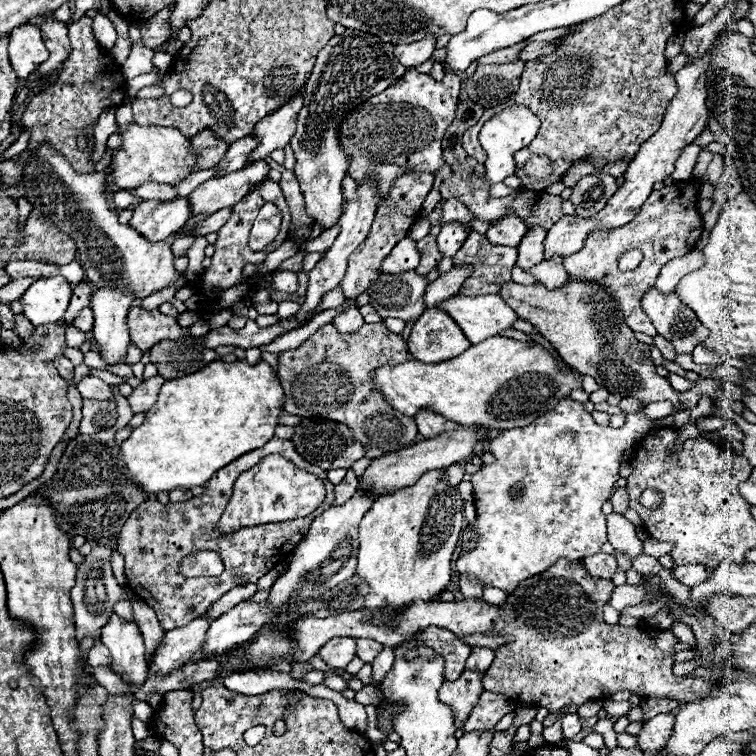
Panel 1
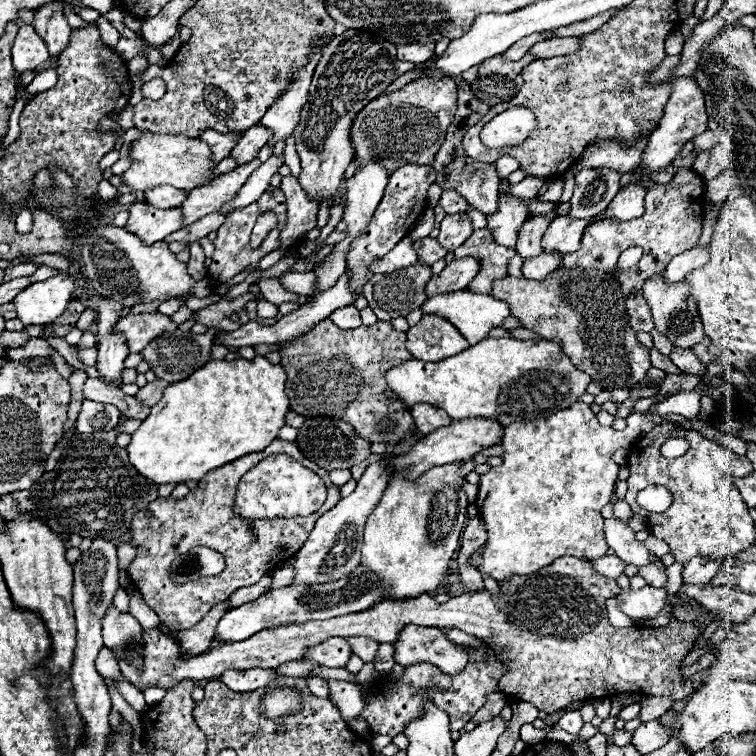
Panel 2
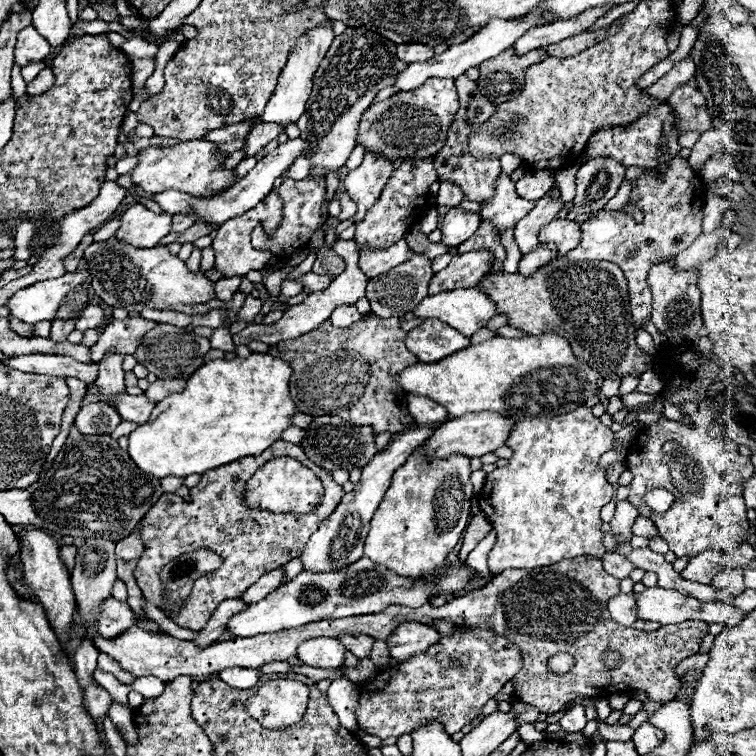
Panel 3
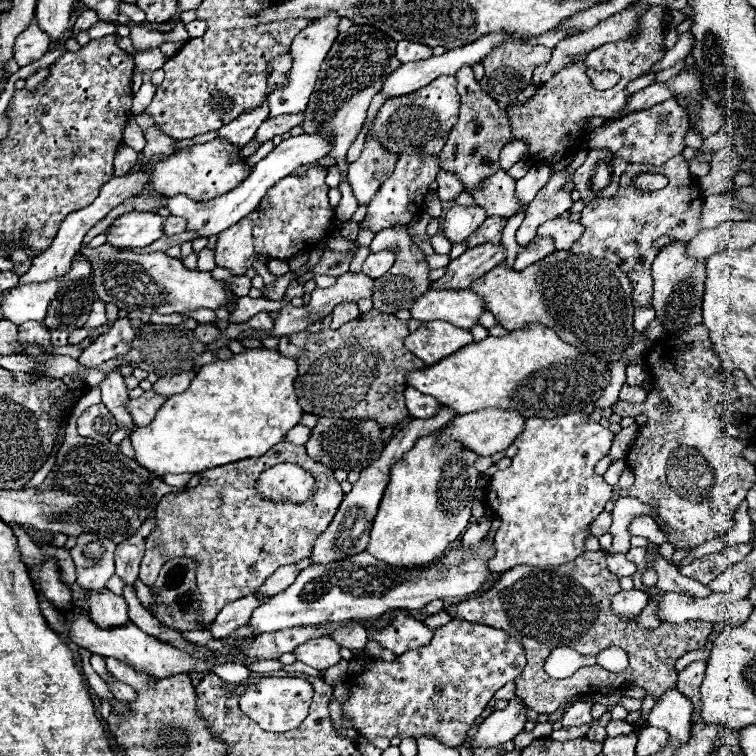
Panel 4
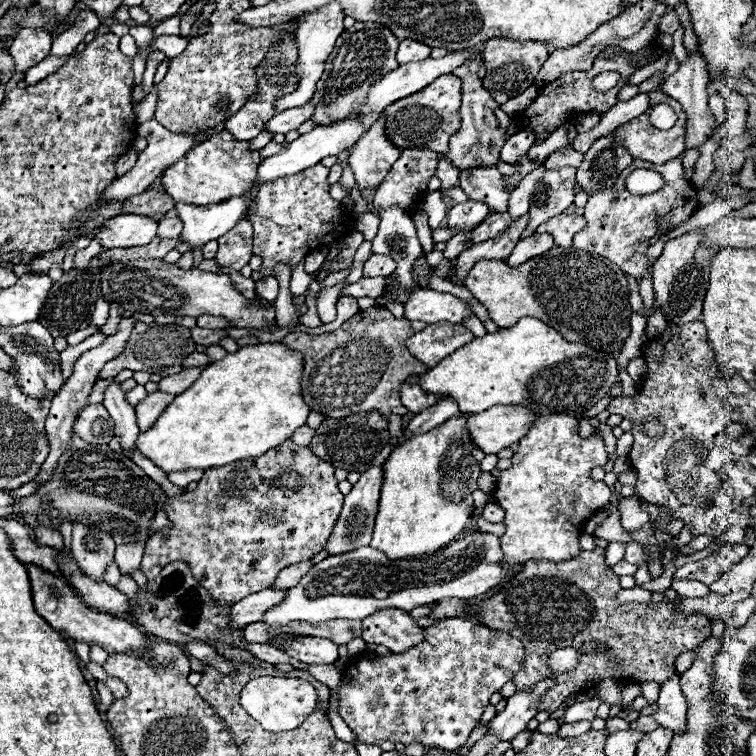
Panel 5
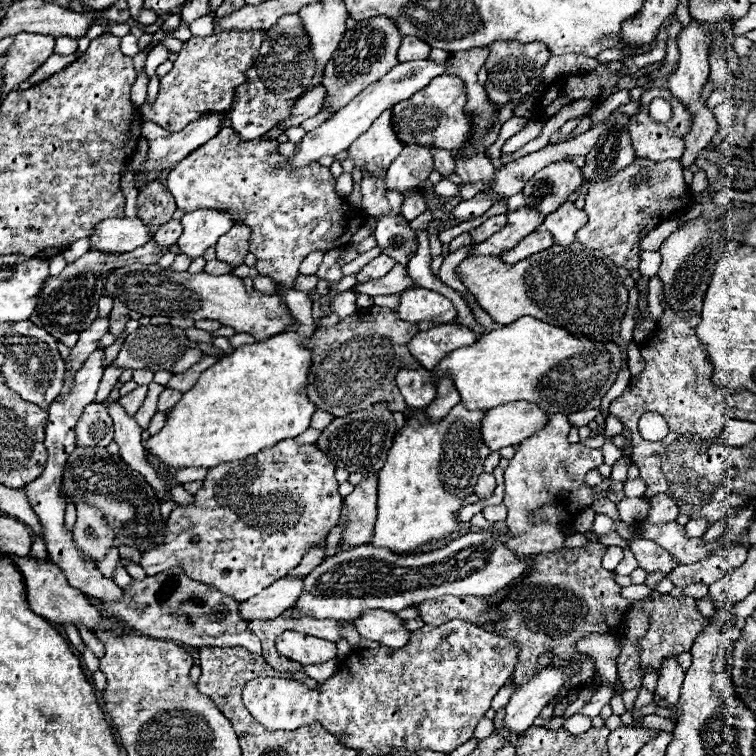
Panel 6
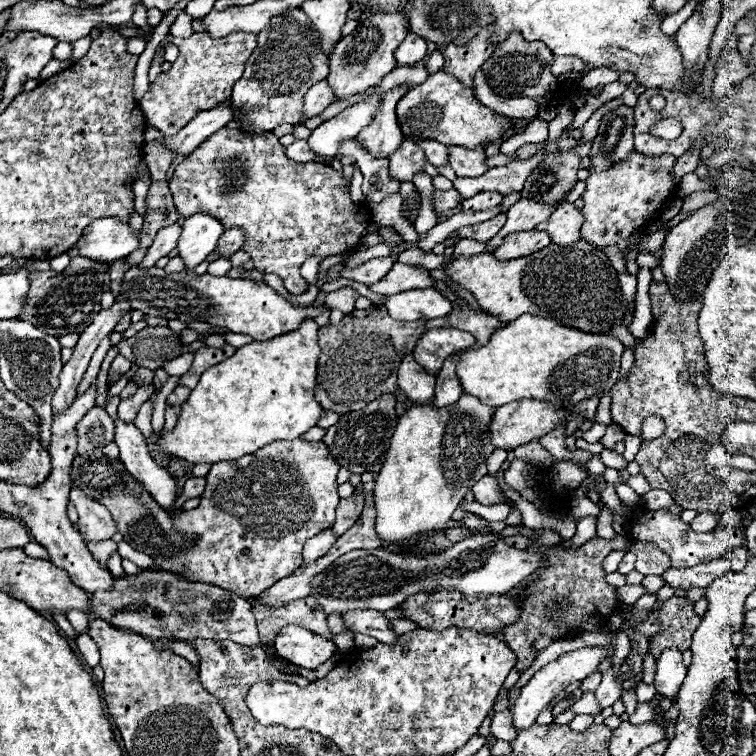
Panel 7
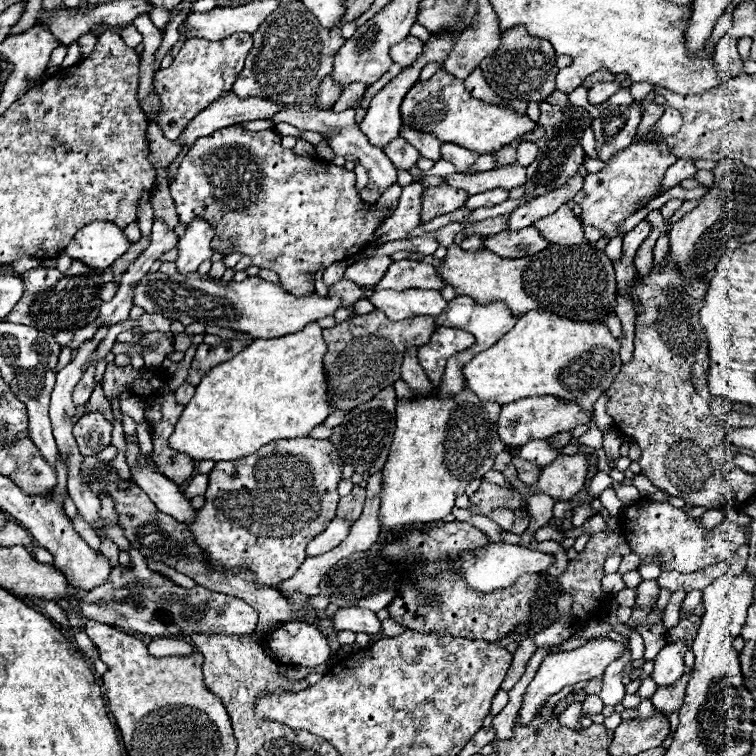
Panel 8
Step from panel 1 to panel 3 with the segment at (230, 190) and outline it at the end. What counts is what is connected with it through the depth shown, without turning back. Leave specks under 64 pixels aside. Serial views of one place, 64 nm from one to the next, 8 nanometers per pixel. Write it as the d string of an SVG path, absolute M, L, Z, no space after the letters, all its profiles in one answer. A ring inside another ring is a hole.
M252 156L252 158L244 158L244 160L236 166L236 170L234 170L234 172L236 172L236 180L242 180L242 178L256 166L256 162L258 162L258 160L256 160L254 156ZM174 214L172 220L172 232L184 232L186 228L190 228L196 222L194 214Z

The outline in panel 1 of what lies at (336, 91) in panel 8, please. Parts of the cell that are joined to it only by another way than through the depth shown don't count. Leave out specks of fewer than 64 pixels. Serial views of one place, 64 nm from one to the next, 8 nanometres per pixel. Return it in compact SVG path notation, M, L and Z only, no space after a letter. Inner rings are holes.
M246 136L244 140L238 140L238 142L230 144L224 158L214 166L218 170L216 176L224 176L228 172L236 172L236 168L242 168L246 164L250 152L254 150L254 146L256 146L254 136Z

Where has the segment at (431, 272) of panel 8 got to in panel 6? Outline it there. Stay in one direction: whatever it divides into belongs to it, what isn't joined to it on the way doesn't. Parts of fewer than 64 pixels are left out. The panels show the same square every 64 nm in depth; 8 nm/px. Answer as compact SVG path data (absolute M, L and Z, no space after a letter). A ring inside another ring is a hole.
M396 264L392 268L392 272L388 272L382 278L368 280L368 282L360 282L354 288L354 292L356 294L366 294L366 296L386 296L386 294L404 292L408 288L414 288L414 282L410 280L406 268L400 266L400 264Z

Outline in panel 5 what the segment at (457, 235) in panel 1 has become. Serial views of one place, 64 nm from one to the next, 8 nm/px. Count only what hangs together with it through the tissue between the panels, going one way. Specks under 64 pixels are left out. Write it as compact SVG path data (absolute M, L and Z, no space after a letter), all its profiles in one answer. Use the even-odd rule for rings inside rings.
M468 200L464 204L454 204L446 216L446 222L448 228L452 228L456 234L466 234L474 230L486 216L488 216L486 204Z

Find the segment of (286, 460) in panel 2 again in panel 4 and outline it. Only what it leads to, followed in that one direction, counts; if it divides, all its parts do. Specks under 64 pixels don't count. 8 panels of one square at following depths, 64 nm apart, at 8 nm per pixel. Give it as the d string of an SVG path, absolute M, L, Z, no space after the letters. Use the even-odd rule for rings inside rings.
M282 462L258 476L256 490L272 502L288 500L294 504L304 504L312 498L312 492L316 492L316 480L298 464Z

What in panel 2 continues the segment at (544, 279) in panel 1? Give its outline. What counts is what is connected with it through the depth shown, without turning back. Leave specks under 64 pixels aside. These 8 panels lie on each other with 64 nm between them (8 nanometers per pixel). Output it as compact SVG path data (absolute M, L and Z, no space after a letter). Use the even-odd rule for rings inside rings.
M542 252L540 256L526 260L522 266L522 272L524 272L524 278L540 280L540 278L548 278L552 272L560 270L560 266L562 266L562 256L558 252L552 252L552 254Z

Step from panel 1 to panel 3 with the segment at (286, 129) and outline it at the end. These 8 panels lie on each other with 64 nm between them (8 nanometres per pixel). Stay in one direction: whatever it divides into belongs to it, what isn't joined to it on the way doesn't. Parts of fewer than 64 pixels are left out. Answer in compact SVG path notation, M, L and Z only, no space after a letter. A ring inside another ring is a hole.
M332 22L328 24L322 24L320 28L312 28L310 32L306 32L300 42L296 44L296 48L292 48L292 54L282 70L282 76L280 76L280 84L276 86L272 98L268 100L266 104L266 110L264 110L264 116L262 116L262 122L274 122L274 124L280 124L280 126L288 126L288 124L296 124L298 118L302 116L304 112L304 104L310 96L310 90L312 90L312 80L314 80L314 72L318 70L318 64L320 60L326 56L330 44L334 40L334 32L332 32Z

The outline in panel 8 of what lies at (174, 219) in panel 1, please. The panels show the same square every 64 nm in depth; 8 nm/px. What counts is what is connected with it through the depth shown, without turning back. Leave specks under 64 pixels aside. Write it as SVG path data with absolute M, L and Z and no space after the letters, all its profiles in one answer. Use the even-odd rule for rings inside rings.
M98 220L92 224L86 224L74 240L62 250L62 254L82 260L90 268L104 270L108 268L116 258L126 254L130 250L132 242L124 236L124 230L114 226L112 222Z

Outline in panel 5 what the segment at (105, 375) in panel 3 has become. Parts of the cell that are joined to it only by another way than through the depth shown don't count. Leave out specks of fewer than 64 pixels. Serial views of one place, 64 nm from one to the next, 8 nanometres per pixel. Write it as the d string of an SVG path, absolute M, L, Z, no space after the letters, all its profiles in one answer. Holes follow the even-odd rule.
M114 378L110 386L104 392L104 402L102 402L116 422L114 432L122 438L122 450L134 450L134 442L138 436L138 424L136 424L136 414L134 408L126 402L126 392L120 388L120 382Z

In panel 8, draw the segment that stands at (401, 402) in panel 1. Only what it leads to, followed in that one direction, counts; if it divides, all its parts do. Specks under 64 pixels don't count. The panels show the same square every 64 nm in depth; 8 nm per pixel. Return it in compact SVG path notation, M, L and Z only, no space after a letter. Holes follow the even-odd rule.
M532 310L520 316L516 326L492 348L464 364L462 374L466 386L480 400L492 400L500 406L530 396L554 396L574 400L584 412L592 412L594 402L610 388L620 366L620 344L606 324L576 322Z

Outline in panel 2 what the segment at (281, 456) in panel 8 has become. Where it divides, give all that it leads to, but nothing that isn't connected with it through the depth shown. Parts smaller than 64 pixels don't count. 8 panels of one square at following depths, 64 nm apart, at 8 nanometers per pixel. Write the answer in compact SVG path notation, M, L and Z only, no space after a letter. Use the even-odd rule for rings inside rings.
M272 440L272 444L262 452L248 454L236 460L234 464L224 464L208 472L208 476L204 476L204 480L198 484L198 490L192 490L186 498L182 500L158 498L144 510L140 510L130 524L130 542L136 548L136 558L128 566L128 576L136 590L142 594L142 598L146 600L146 604L168 626L168 630L176 632L192 628L206 612L210 612L218 602L226 600L234 590L256 584L262 576L270 574L276 566L292 558L308 538L310 530L316 524L316 518L334 508L338 500L340 488L330 482L328 472L324 468L318 468L308 458L304 458L294 442ZM270 454L288 454L296 462L314 470L322 480L326 480L328 498L320 510L306 518L288 518L288 520L242 520L234 516L232 504L240 476L244 476L250 468L254 468L260 460L264 460ZM196 546L206 546L220 552L226 560L224 572L218 576L192 580L188 584L176 584L168 576L172 560L176 560L176 556L180 554L190 552Z

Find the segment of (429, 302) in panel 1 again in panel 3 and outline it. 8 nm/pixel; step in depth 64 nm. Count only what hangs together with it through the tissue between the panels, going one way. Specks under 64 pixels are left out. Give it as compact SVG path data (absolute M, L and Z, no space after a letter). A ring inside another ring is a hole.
M466 252L460 256L454 256L452 262L434 278L430 280L428 292L448 292L452 288L474 288L480 276L484 276L490 270L492 254L482 252Z

